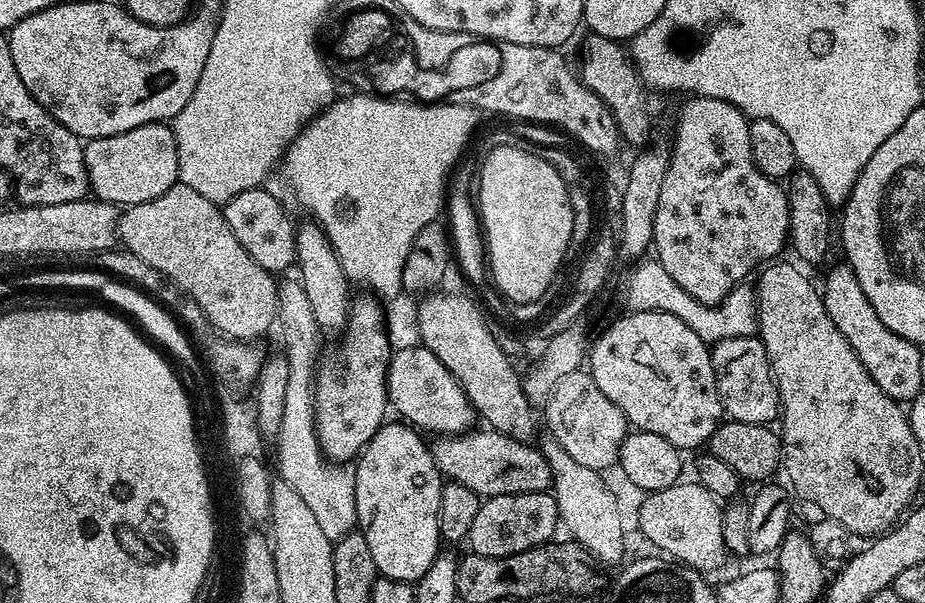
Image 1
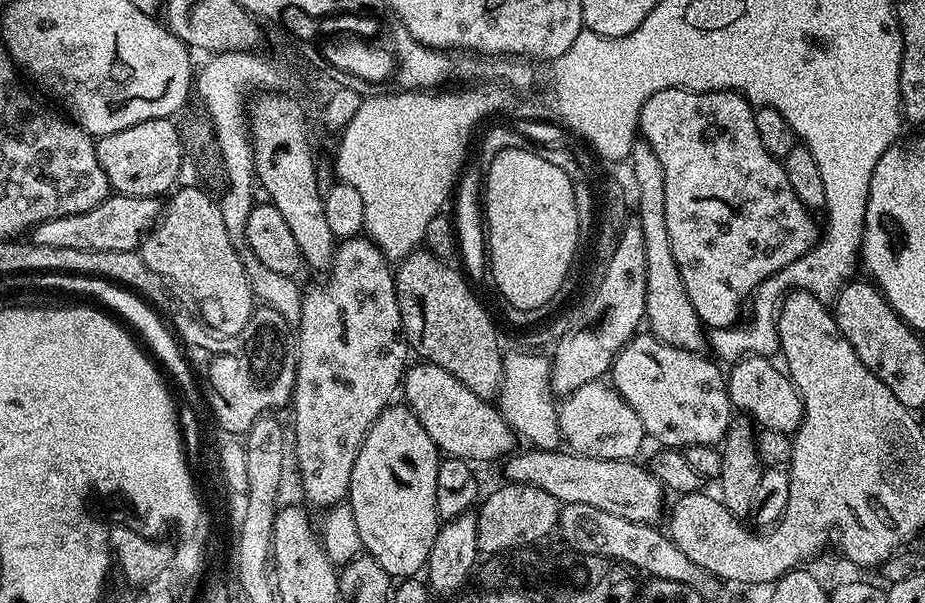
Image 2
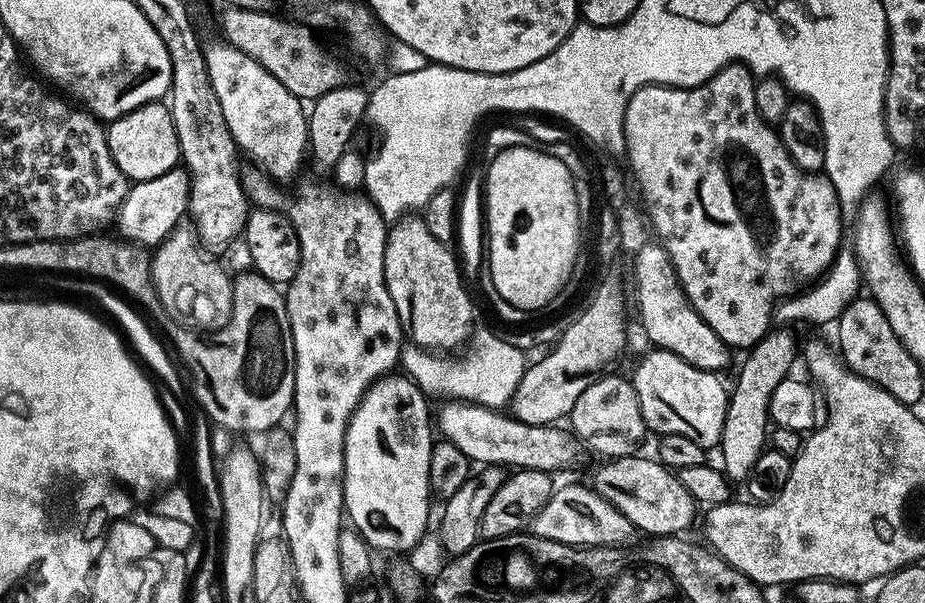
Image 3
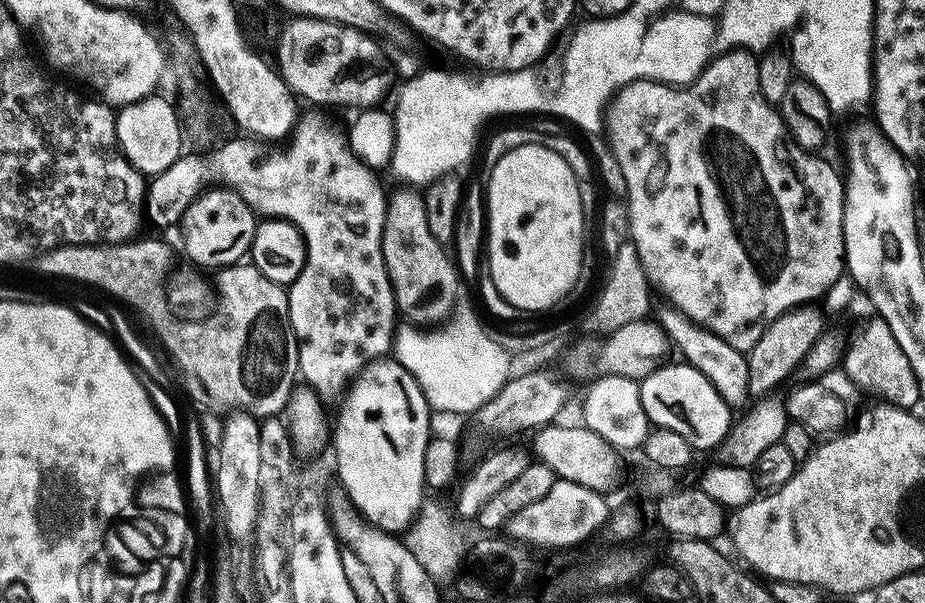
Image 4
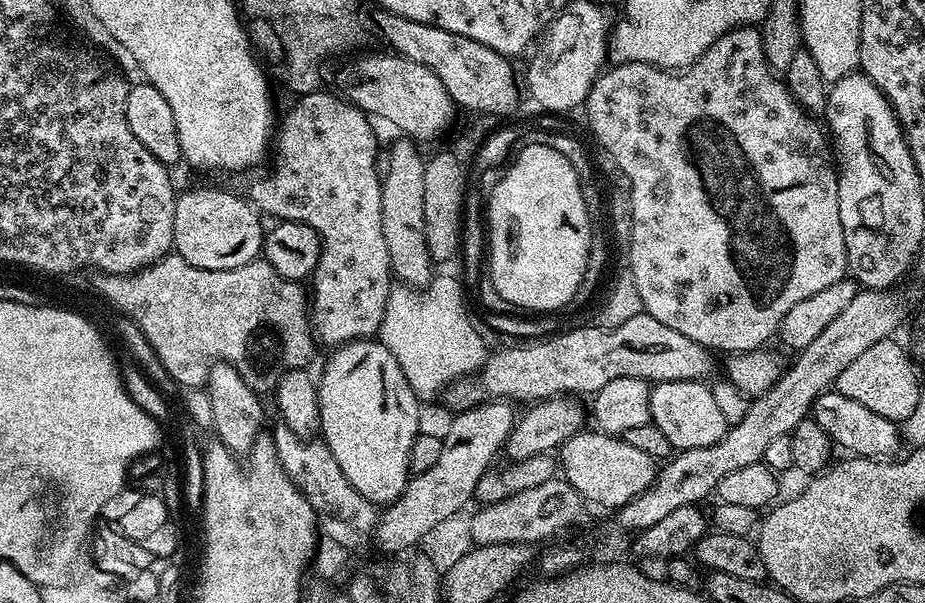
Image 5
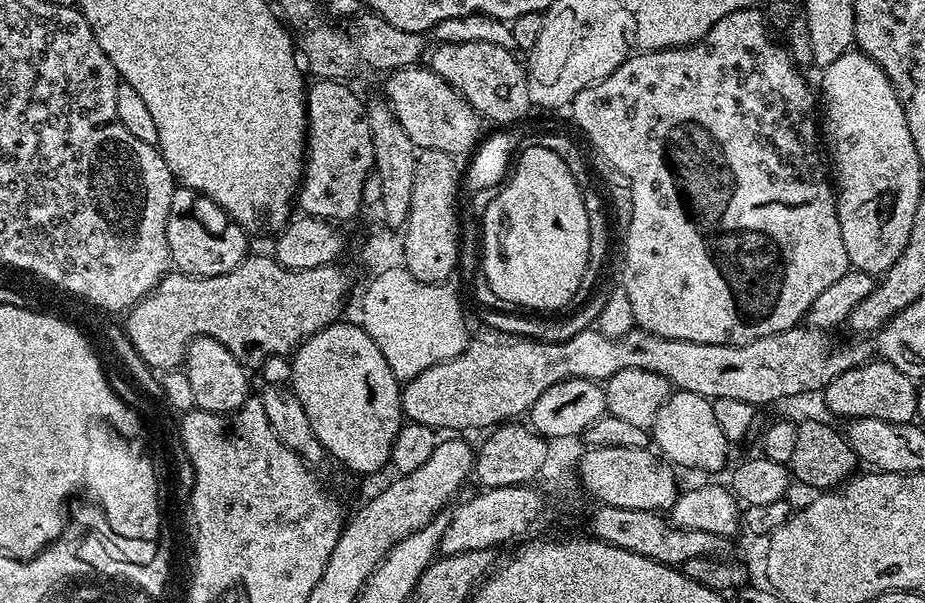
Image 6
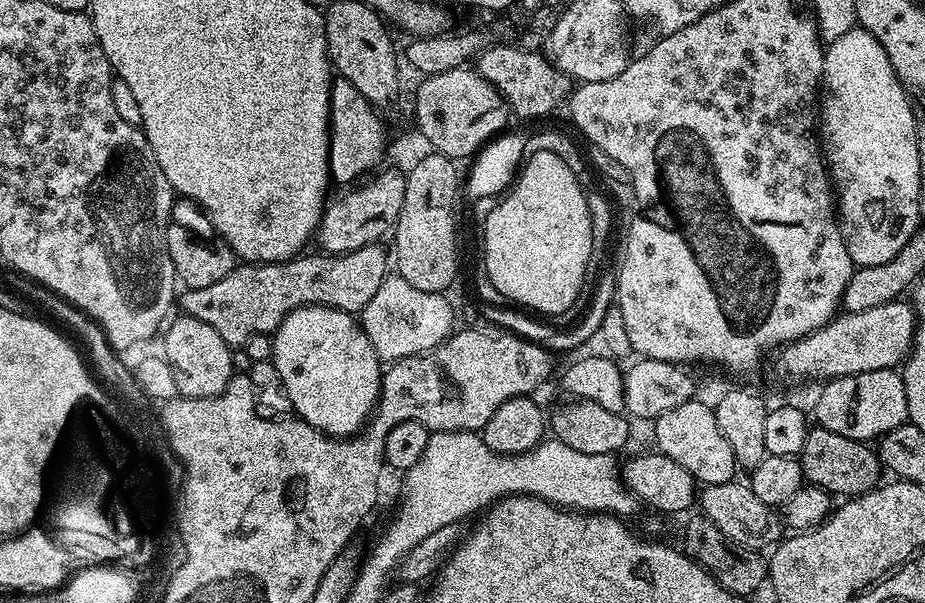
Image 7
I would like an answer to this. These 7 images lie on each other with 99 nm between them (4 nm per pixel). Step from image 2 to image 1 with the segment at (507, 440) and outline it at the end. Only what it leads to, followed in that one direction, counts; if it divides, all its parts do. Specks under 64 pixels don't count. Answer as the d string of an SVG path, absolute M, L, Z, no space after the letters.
M417 346L415 348L397 348L391 353L388 361L388 402L393 413L397 412L401 421L407 422L421 433L436 432L437 437L459 436L460 433L469 431L473 427L472 423L477 423L478 417L472 409L472 403L468 401L468 396L462 390L462 386L456 380L438 358L426 347Z

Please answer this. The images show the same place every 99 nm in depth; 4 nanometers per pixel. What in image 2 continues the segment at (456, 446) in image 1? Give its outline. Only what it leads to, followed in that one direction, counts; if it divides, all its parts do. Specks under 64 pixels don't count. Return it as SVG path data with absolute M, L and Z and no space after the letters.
M531 446L525 452L516 450L503 461L505 481L513 484L530 484L554 494L561 505L589 504L597 510L606 510L606 514L618 514L634 522L652 524L665 511L664 496L666 489L652 473L651 467L644 468L635 459L611 460L583 456L571 450L542 450Z

